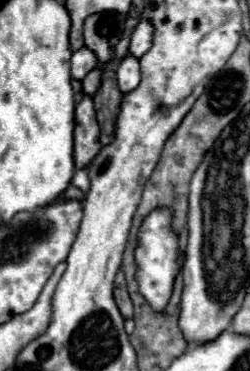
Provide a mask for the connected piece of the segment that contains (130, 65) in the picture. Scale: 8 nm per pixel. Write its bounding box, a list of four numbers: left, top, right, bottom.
[117,55,139,93]

